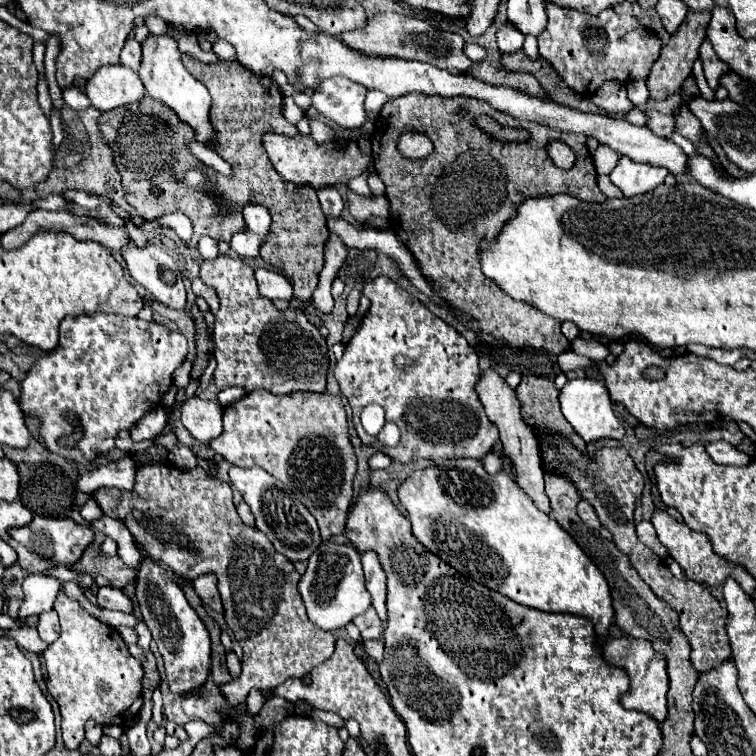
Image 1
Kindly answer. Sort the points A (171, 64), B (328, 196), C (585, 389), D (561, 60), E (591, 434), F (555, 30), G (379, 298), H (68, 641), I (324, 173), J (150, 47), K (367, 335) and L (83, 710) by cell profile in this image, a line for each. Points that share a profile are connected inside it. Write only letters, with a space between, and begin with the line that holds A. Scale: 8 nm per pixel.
A J
B
C E
D F
G K
H L
I

